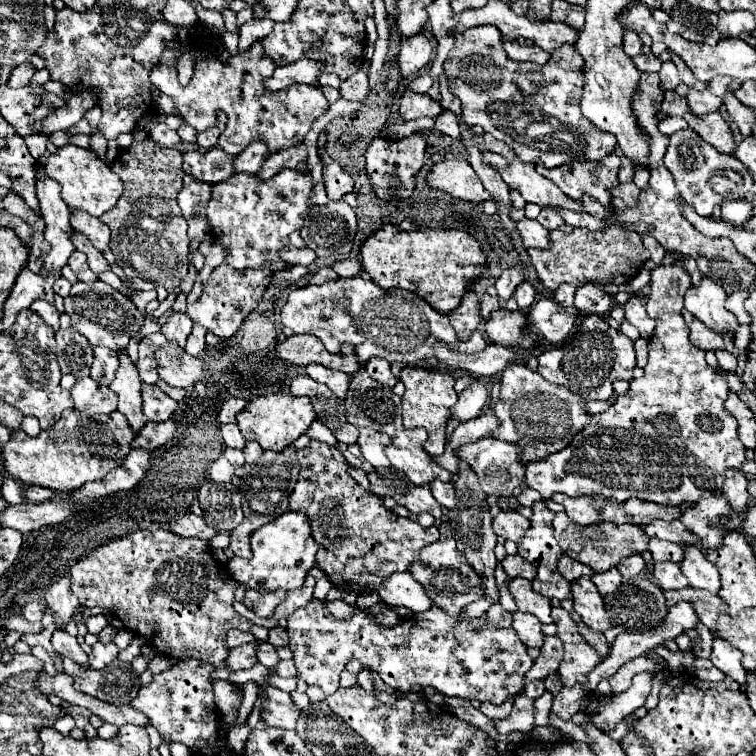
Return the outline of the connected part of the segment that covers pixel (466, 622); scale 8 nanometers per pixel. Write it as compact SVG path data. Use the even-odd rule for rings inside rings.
M313 599L287 619L287 633L297 665L297 679L321 687L325 695L339 689L339 673L355 657L401 693L411 691L411 687L435 687L447 697L501 705L509 696L522 693L523 679L533 659L527 655L527 647L519 641L513 627L491 629L485 615L477 619L459 615L457 619L445 615L439 607L431 607L421 615L403 619L395 627L381 627L367 611L355 611L351 619L337 619Z

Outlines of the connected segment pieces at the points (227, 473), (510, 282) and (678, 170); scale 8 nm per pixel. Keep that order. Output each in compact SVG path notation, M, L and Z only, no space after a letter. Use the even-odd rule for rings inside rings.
M219 457L219 459L211 465L209 475L211 475L213 481L231 481L231 477L233 477L233 467L231 467L231 463L229 463L225 457Z
M503 269L501 277L495 281L495 289L501 299L509 299L521 281L523 281L523 275L519 269Z
M681 129L669 137L669 147L665 153L665 167L671 171L683 199L693 205L699 215L709 217L715 205L727 199L741 199L753 185L751 175L745 171L741 161L733 155L717 153L713 145L703 141L693 129Z

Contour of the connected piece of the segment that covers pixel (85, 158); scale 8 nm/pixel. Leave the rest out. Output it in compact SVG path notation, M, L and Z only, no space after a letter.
M65 145L57 149L57 153L49 155L45 163L45 173L61 185L61 197L71 209L87 211L93 217L101 217L105 211L109 211L123 191L121 179L113 173L109 165L105 165L93 151L75 145Z

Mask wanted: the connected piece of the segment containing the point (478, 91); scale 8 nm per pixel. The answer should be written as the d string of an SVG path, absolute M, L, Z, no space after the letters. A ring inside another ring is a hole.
M473 27L455 35L455 47L445 61L445 75L453 95L461 101L461 121L479 125L495 139L505 141L523 161L545 161L545 151L553 153L557 147L563 147L567 163L601 159L615 149L615 137L593 127L593 123L581 115L579 101L583 75L581 55L577 55L575 45L561 45L551 53L551 59L545 65L517 63L505 53L501 31L497 31L497 27ZM547 119L557 119L561 125L556 128L569 130L575 137L559 143L553 135L539 139L529 135L533 123L545 123Z

